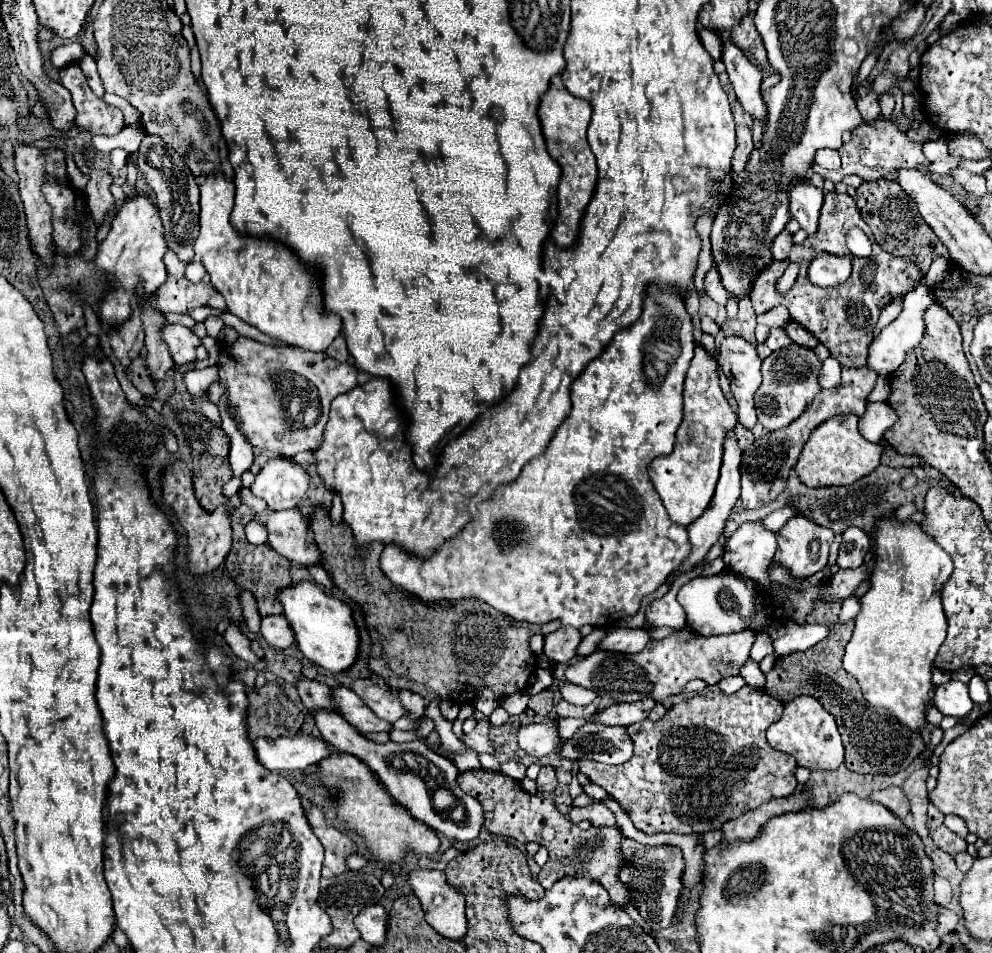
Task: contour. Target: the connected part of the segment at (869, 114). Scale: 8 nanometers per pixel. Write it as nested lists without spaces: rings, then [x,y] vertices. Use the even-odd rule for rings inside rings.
[[[868,92],[864,98],[856,100],[856,108],[862,114],[862,118],[866,118],[866,122],[874,122],[876,116],[880,114],[880,106],[878,106],[878,94],[876,92]]]

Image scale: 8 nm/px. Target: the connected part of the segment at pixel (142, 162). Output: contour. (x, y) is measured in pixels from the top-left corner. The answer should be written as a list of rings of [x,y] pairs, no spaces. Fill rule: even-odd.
[[[152,134],[144,136],[140,150],[136,152],[136,164],[142,170],[148,186],[156,194],[156,204],[160,208],[160,218],[162,218],[162,224],[164,224],[164,230],[166,230],[164,236],[166,236],[170,250],[174,254],[178,254],[178,258],[184,264],[192,262],[192,258],[194,258],[192,244],[194,244],[194,240],[198,236],[198,228],[200,228],[198,226],[200,192],[198,192],[196,178],[192,176],[192,172],[184,164],[182,156],[174,148],[170,148],[160,136],[152,136]]]

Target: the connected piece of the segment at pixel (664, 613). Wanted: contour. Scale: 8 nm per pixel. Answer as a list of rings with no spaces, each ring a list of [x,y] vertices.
[[[703,565],[698,566],[692,572],[677,577],[672,585],[672,590],[664,598],[654,600],[648,606],[646,620],[648,620],[650,626],[668,626],[672,630],[684,630],[686,628],[686,612],[684,612],[684,608],[676,600],[678,588],[692,578],[700,576],[702,570]]]

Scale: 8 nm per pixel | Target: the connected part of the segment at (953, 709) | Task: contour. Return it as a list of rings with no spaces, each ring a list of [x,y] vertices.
[[[950,680],[950,682],[936,688],[934,706],[944,716],[964,718],[964,716],[968,716],[968,712],[972,710],[974,704],[972,704],[972,700],[968,696],[968,686],[958,682],[958,680]]]

